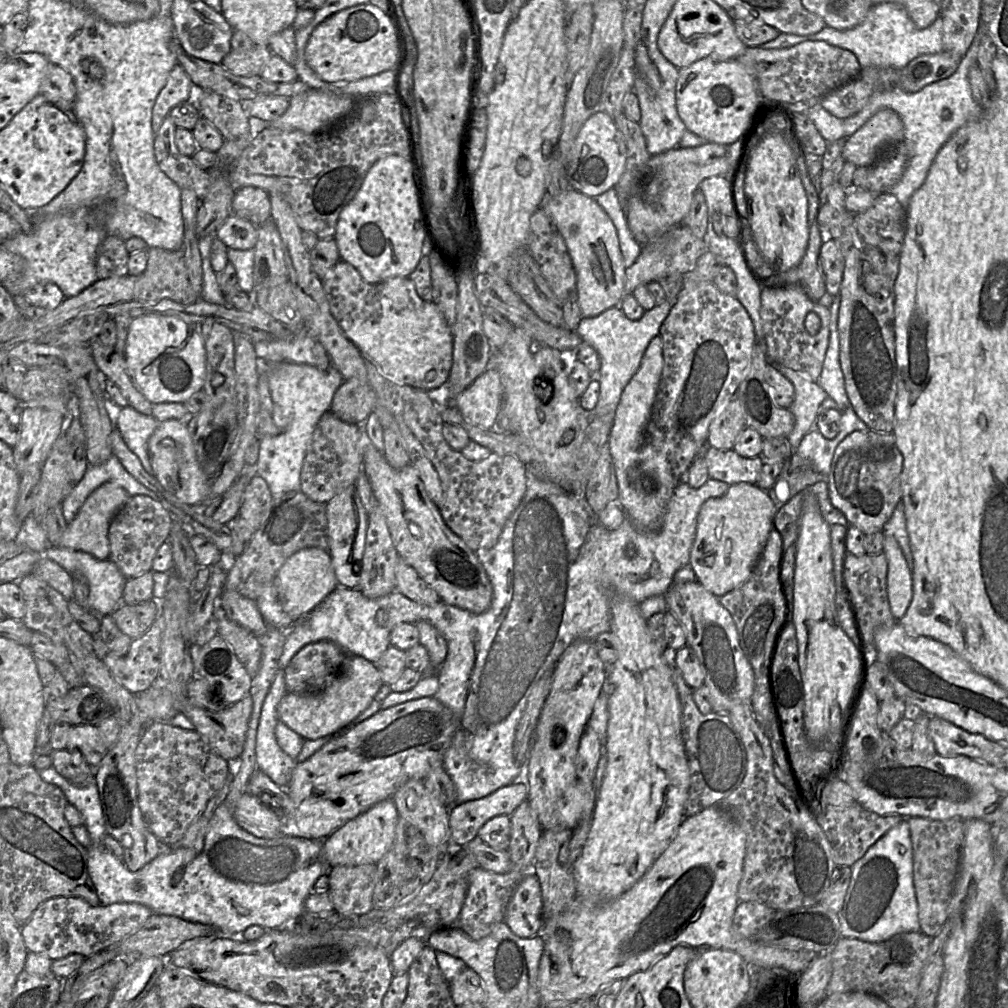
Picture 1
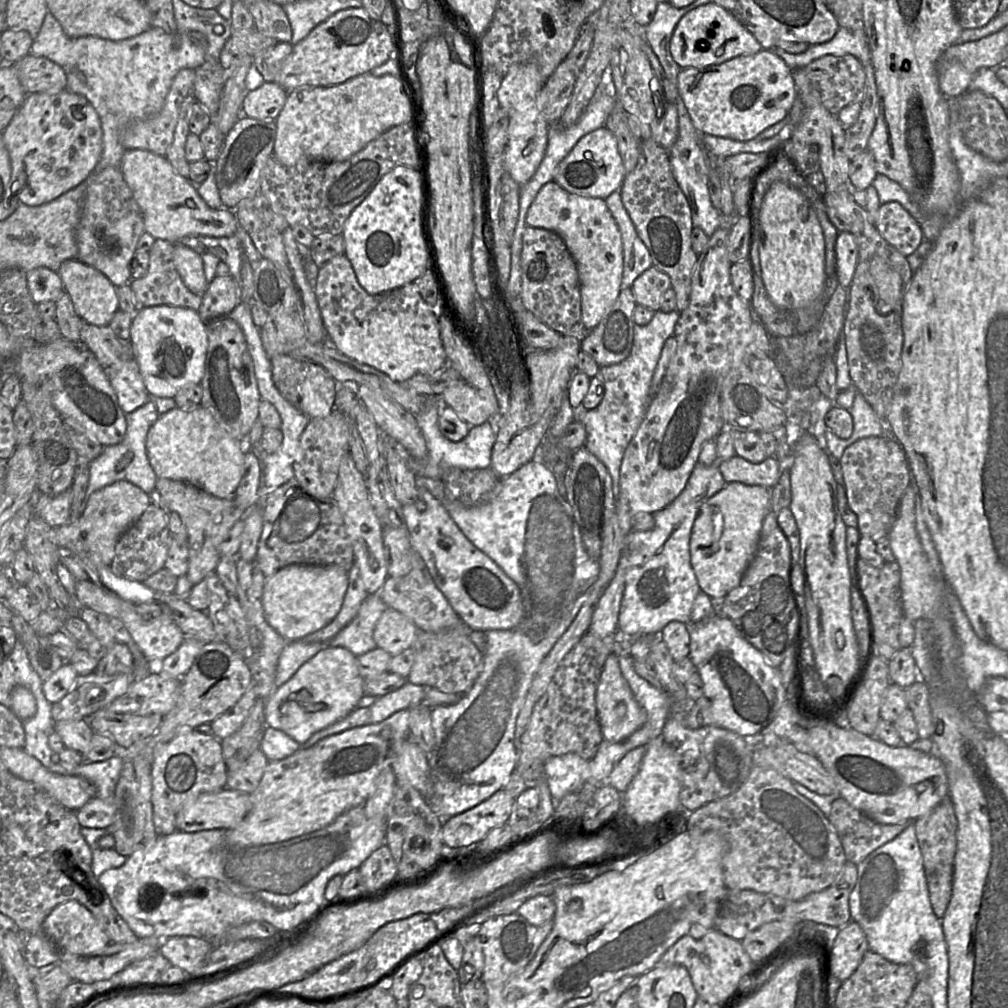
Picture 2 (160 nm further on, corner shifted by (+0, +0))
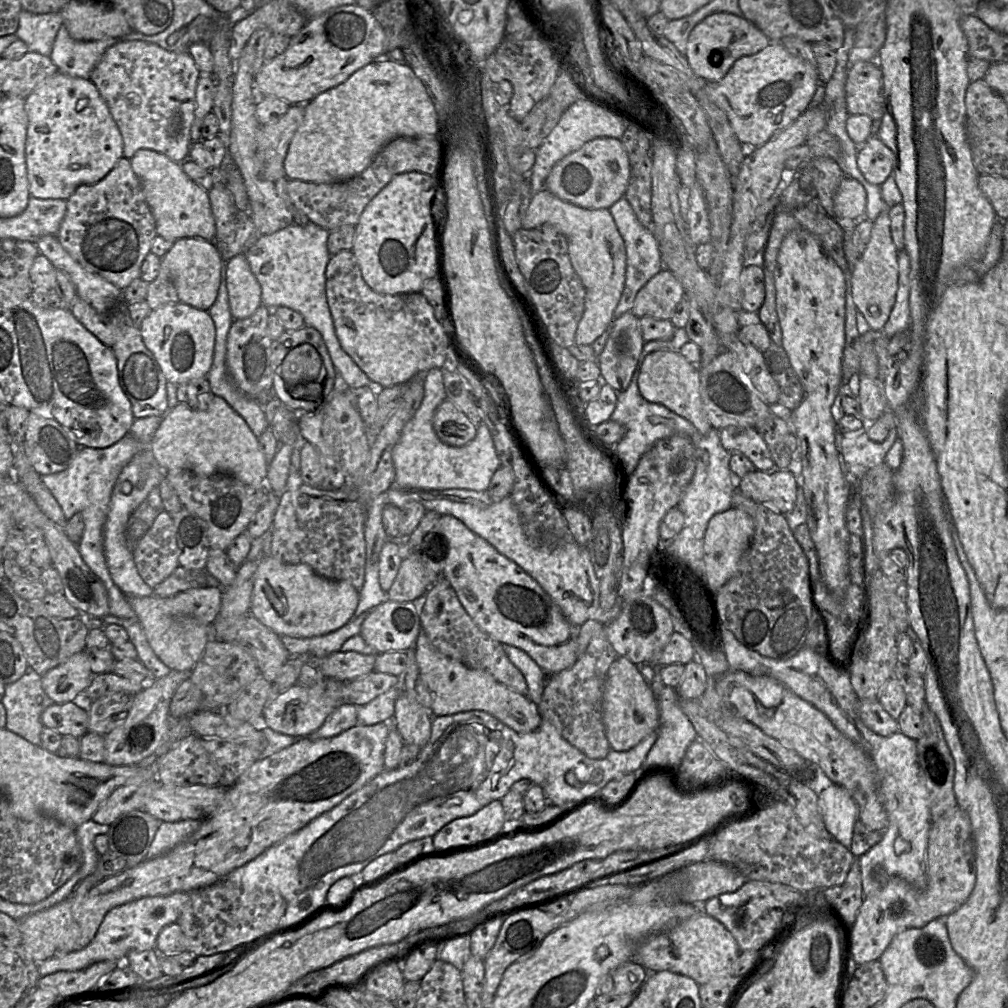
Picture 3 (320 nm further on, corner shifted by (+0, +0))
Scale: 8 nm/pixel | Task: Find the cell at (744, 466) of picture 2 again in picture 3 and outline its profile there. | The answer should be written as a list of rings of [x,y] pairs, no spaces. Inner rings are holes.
[[[755,469],[736,479],[736,488],[744,496],[783,515],[794,507],[797,498],[797,483],[788,469],[773,473]]]

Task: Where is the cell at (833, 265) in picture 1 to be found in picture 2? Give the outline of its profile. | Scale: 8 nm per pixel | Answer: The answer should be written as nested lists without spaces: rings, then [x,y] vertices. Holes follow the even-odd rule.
[[[839,232],[836,244],[836,274],[839,285],[849,288],[858,263],[858,246],[855,237],[848,232]]]

